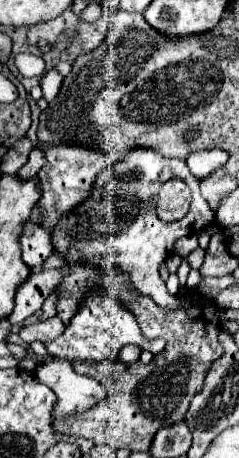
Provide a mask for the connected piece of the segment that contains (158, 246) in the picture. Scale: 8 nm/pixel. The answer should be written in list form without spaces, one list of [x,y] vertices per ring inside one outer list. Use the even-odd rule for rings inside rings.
[[[134,148],[124,152],[120,160],[112,166],[110,172],[102,172],[92,186],[92,196],[88,202],[76,212],[60,218],[60,224],[52,228],[52,246],[68,264],[92,266],[96,270],[114,270],[124,272],[130,278],[130,284],[140,294],[152,298],[159,307],[166,311],[192,308],[190,300],[174,298],[168,294],[166,284],[158,274],[158,266],[166,260],[166,256],[174,250],[174,242],[182,236],[192,234],[194,230],[200,232],[206,224],[214,222],[214,214],[208,202],[200,194],[200,180],[192,176],[184,160],[178,158],[164,158],[150,148]],[[172,176],[188,176],[188,186],[194,192],[190,212],[178,222],[164,222],[156,214],[156,196],[164,182]],[[110,254],[116,254],[110,256]],[[108,262],[108,264],[106,264]]]

